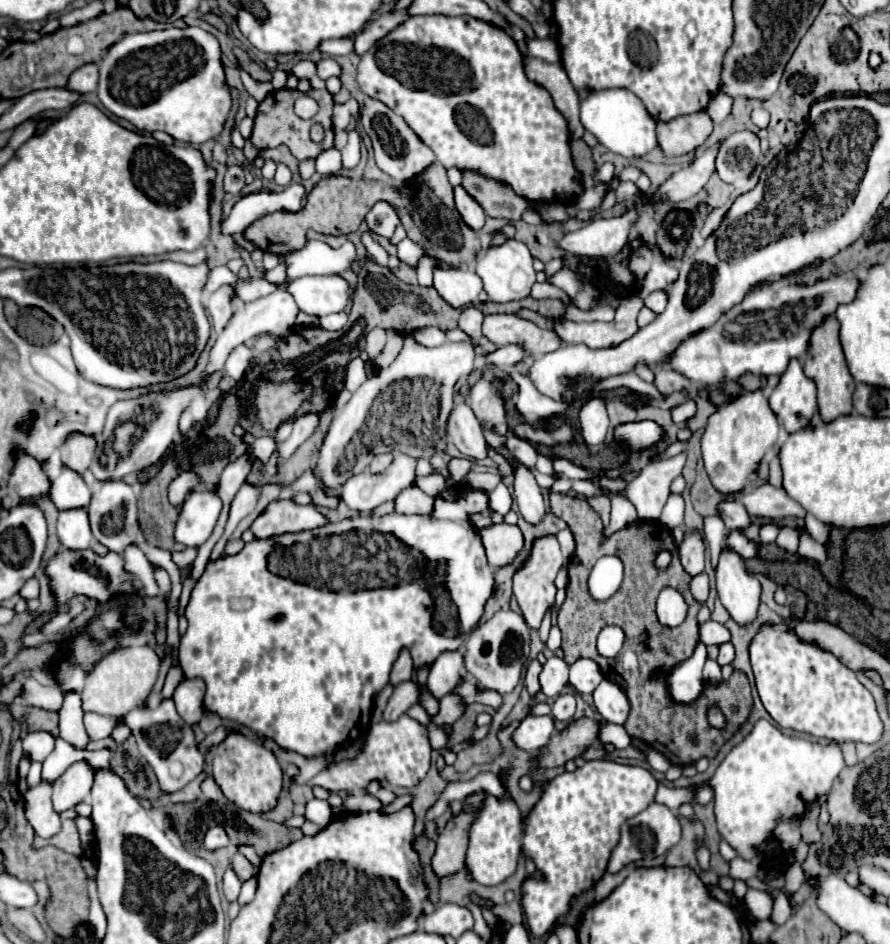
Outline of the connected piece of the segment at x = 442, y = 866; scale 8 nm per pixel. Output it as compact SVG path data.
M484 790L470 794L462 802L462 810L458 816L450 818L446 828L438 834L436 840L436 854L432 858L434 872L442 878L446 874L454 874L466 864L466 848L468 848L468 834L476 814L480 812L484 798L488 794Z

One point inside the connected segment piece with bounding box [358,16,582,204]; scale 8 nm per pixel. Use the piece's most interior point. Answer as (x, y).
(458, 82)

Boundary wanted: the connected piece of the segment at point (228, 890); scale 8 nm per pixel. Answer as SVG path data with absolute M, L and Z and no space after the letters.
M230 864L230 866L226 868L226 872L224 872L224 894L226 894L228 902L232 902L232 900L236 900L236 898L238 898L240 886L242 886L240 876L232 870L232 864Z

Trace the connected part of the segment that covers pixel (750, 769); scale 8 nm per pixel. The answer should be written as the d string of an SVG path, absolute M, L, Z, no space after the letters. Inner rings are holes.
M758 720L752 732L726 754L710 778L720 836L736 848L742 858L760 860L764 868L770 862L784 868L784 854L770 860L760 858L754 848L764 846L766 840L772 838L778 816L792 818L808 812L810 806L830 790L842 768L844 758L836 742L820 744L798 736L784 736L774 724Z

